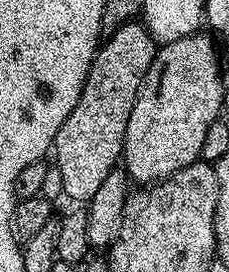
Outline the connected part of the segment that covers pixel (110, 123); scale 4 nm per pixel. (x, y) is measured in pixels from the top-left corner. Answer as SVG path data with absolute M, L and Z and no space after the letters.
M138 20L125 23L100 44L81 99L69 111L69 119L61 123L53 146L53 163L61 171L63 197L86 203L97 195L101 183L117 168L123 156L125 127L129 127L129 111L141 91L141 83L157 52L157 42L149 35L146 25Z

